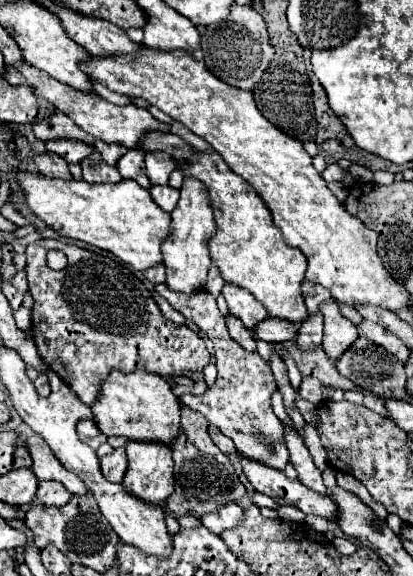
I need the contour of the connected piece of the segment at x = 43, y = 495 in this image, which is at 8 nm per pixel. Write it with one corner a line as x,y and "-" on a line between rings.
47,480
47,482
39,482
37,498
41,504
61,506
61,504
67,504
71,500
71,494
67,492
67,488
63,484
59,484
55,480

